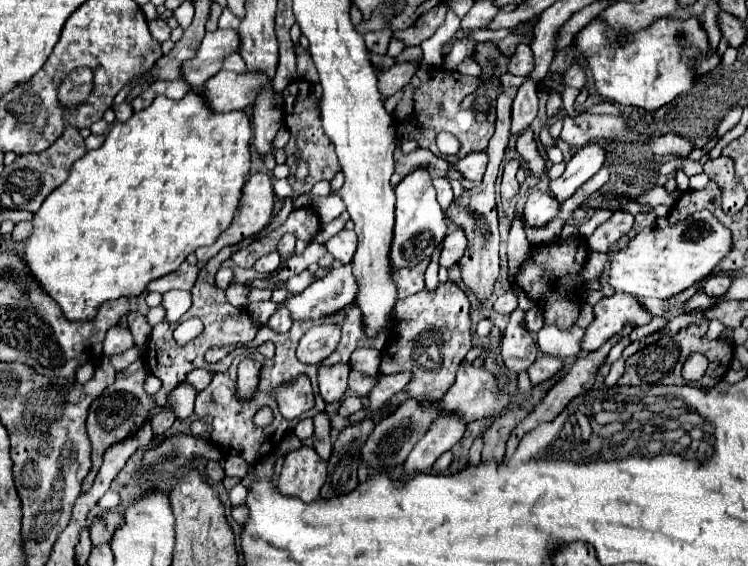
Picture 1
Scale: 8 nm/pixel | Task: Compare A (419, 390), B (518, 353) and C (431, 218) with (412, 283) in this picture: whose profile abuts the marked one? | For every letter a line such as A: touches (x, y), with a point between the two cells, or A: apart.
A: touches (411, 295)
B: apart
C: touches (412, 267)

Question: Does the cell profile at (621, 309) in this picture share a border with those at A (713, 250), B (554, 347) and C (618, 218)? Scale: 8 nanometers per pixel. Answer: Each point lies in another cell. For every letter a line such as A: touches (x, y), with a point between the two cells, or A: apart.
A: touches (627, 293)
B: touches (581, 339)
C: apart

